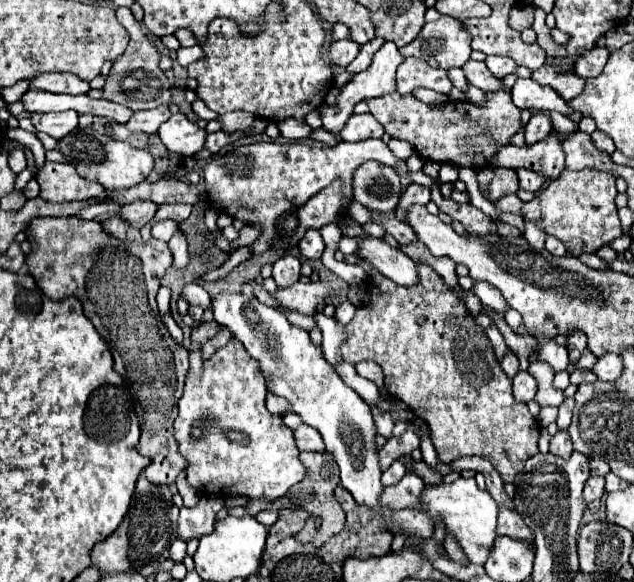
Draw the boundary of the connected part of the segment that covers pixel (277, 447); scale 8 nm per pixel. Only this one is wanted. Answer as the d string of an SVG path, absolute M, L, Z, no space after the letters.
M231 339L223 349L219 349L211 359L201 359L201 350L191 355L191 367L185 381L183 397L179 399L179 415L175 419L175 439L179 443L179 453L189 461L187 481L199 493L209 495L241 495L249 499L279 499L290 487L300 482L306 470L299 461L299 449L293 439L293 431L285 427L281 415L273 415L265 407L267 387L259 375L259 365L247 355L237 339Z

